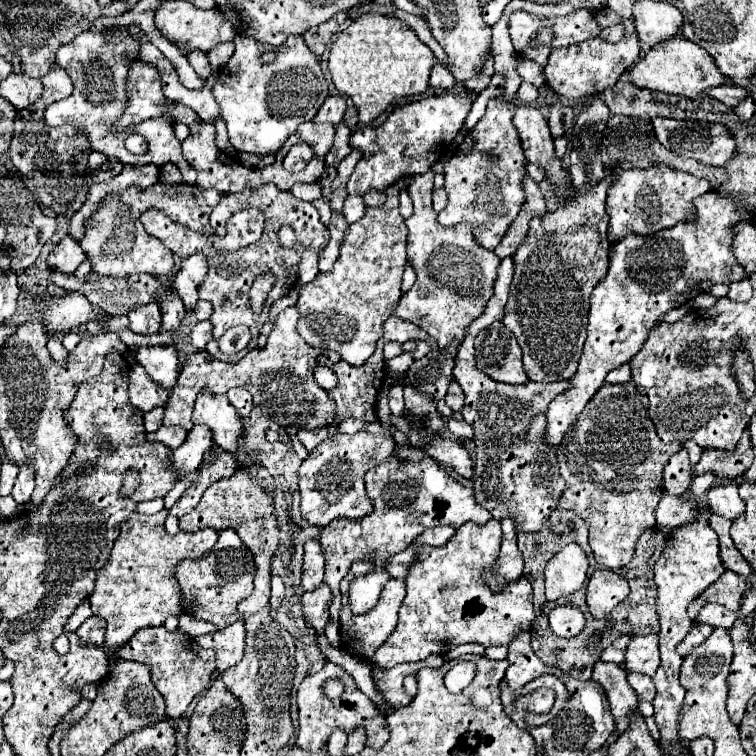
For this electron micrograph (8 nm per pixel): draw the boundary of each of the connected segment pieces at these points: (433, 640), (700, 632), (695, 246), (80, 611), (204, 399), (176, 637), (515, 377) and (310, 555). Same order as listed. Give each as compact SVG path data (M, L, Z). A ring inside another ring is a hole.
M488 520L488 524L464 524L448 540L448 544L434 548L420 548L420 558L410 568L406 578L406 598L400 608L400 620L388 640L376 650L372 662L380 668L392 668L400 662L420 662L430 654L446 654L450 648L466 642L482 646L508 644L518 632L530 630L534 622L532 610L532 586L526 578L508 584L502 592L490 592L480 582L480 572L494 564L500 550L500 522ZM418 596L432 596L430 600L430 624L422 622L422 610L418 608Z
M708 624L692 626L690 632L688 632L688 636L686 636L678 646L676 646L676 652L678 652L680 656L690 654L690 650L692 650L696 644L702 644L710 634L712 634L712 626L708 626Z
M676 224L650 236L630 232L610 248L608 274L594 288L590 298L588 338L578 372L570 380L570 390L548 404L544 444L558 446L562 442L564 432L576 422L576 416L584 410L586 402L604 384L606 374L612 368L630 362L646 342L648 332L658 324L660 314L682 306L704 290L708 292L714 284L748 280L748 272L736 264L732 252L734 224L724 236L720 236L720 232L708 232L708 228L700 228L700 236L696 236L696 232L688 232L688 228L692 228L692 224Z
M84 600L84 602L76 608L76 612L66 620L66 628L64 628L64 632L76 632L76 628L78 628L86 618L90 618L90 616L92 616L90 604L88 604L88 600Z
M200 392L194 404L192 422L206 424L214 432L214 442L226 452L234 454L238 450L236 442L242 434L242 422L226 394L212 396L210 392Z
M150 626L138 630L128 640L128 644L116 652L116 656L150 666L152 682L166 700L166 716L170 720L180 720L186 714L190 702L208 686L208 682L212 680L212 672L216 670L212 650L198 646L192 636L184 636L184 632L180 630L168 632L164 626Z
M496 322L476 336L476 364L496 382L526 384L528 376L522 364L522 350L514 334Z
M308 540L304 544L304 566L302 566L302 586L304 590L314 590L324 582L324 550L318 540Z

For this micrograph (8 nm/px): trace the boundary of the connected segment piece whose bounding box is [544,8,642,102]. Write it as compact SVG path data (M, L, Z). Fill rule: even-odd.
M602 8L600 12L596 12L596 20L600 24L624 24L626 36L616 44L610 44L606 40L600 40L600 38L592 38L592 40L586 40L584 46L572 44L566 48L556 48L550 52L548 64L544 68L548 86L556 94L570 98L570 100L576 100L576 102L586 102L588 96L610 88L618 80L618 76L640 58L640 52L642 52L642 44L636 36L632 20L616 16L616 12L612 12L610 8Z

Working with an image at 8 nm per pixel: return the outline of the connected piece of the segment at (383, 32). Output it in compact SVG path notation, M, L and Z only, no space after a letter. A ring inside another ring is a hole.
M364 14L340 32L330 48L330 74L340 94L348 96L362 122L376 120L386 106L404 96L422 94L428 88L434 66L432 50L420 42L414 30L396 16Z

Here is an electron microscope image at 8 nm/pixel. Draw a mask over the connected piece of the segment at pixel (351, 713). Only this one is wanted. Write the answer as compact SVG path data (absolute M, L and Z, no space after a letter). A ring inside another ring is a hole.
M326 660L326 664L322 666L320 672L306 676L300 686L298 686L298 694L296 694L296 702L298 702L298 714L300 714L300 730L298 730L298 738L296 744L300 748L308 748L308 750L318 750L328 742L328 736L334 728L342 728L344 732L352 732L356 726L366 726L366 744L372 748L380 748L386 740L388 740L388 728L386 728L386 720L384 714L376 708L376 704L358 690L354 678L344 672L344 668L332 664L330 660ZM326 678L340 678L346 684L344 694L338 700L328 700L320 686Z

